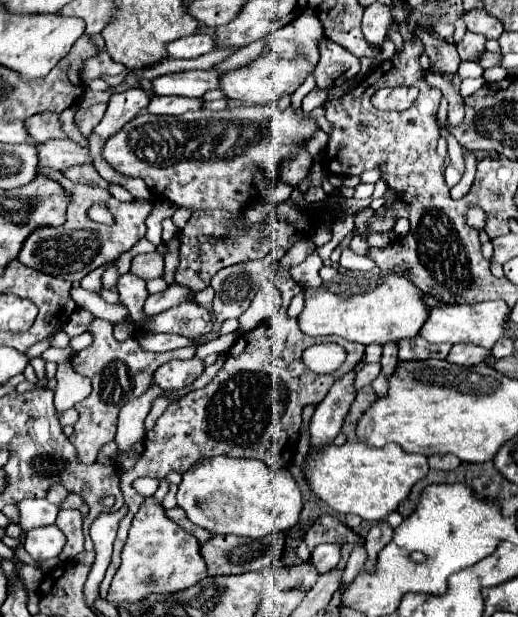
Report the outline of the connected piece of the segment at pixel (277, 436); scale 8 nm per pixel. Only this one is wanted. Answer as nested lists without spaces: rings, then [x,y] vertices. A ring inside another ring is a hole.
[[[279,311],[279,317],[263,321],[259,327],[241,333],[227,353],[225,365],[203,389],[189,391],[179,401],[171,403],[167,411],[157,419],[155,427],[147,431],[143,445],[145,451],[137,465],[125,471],[119,479],[129,513],[119,523],[117,539],[113,543],[111,565],[101,583],[101,595],[107,597],[113,575],[121,563],[121,549],[127,541],[131,519],[135,517],[143,497],[133,489],[133,479],[155,477],[163,479],[173,469],[185,473],[193,463],[203,457],[229,455],[249,457],[267,463],[271,469],[291,467],[297,453],[297,437],[301,429],[301,413],[305,405],[317,405],[323,401],[331,385],[352,370],[364,355],[365,346],[347,341],[339,336],[307,337],[297,323],[297,317],[289,317],[287,311]],[[315,343],[337,343],[345,347],[345,363],[331,375],[317,375],[303,363],[303,351]]]

